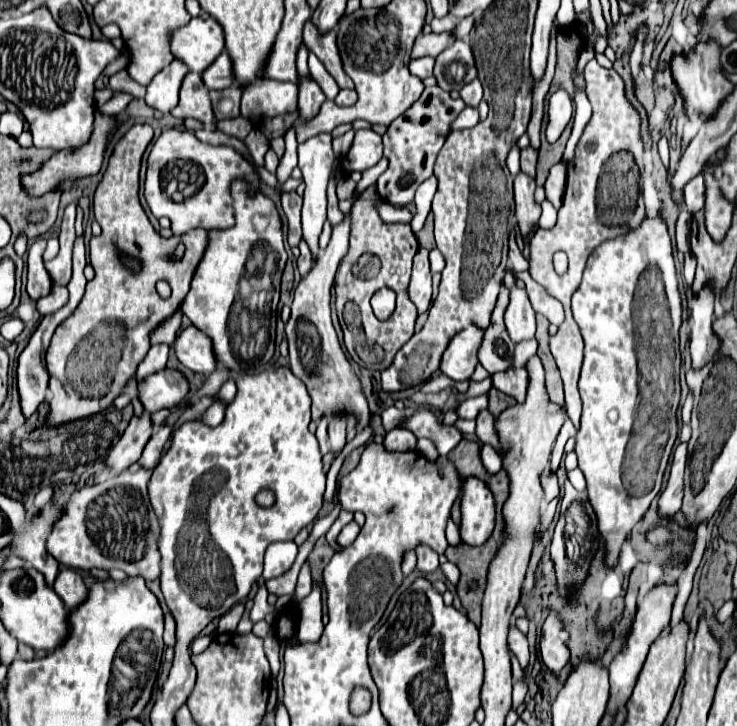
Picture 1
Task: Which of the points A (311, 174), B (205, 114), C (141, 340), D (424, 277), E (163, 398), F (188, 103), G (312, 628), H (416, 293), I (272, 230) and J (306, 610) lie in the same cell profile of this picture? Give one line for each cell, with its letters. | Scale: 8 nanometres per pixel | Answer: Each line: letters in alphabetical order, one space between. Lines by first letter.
A
B F
C
D H
E
G J
I

